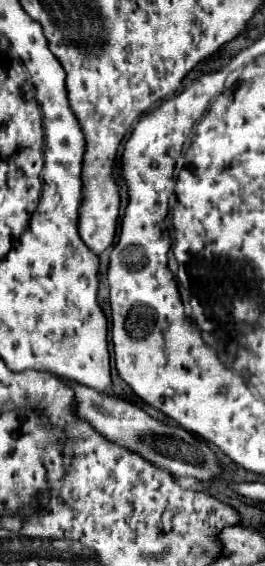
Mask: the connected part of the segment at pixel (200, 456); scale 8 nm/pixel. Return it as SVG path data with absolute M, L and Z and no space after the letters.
M62 379L62 381L74 391L76 417L90 423L90 427L94 427L108 441L112 441L132 453L138 453L140 457L144 457L158 469L168 469L174 477L188 475L188 477L196 477L198 481L210 481L210 479L218 477L220 467L218 467L216 455L208 449L208 445L204 441L198 441L186 429L182 429L178 425L164 425L122 397L116 397L110 393L100 393L100 391L80 385L76 381L66 381L66 379Z

